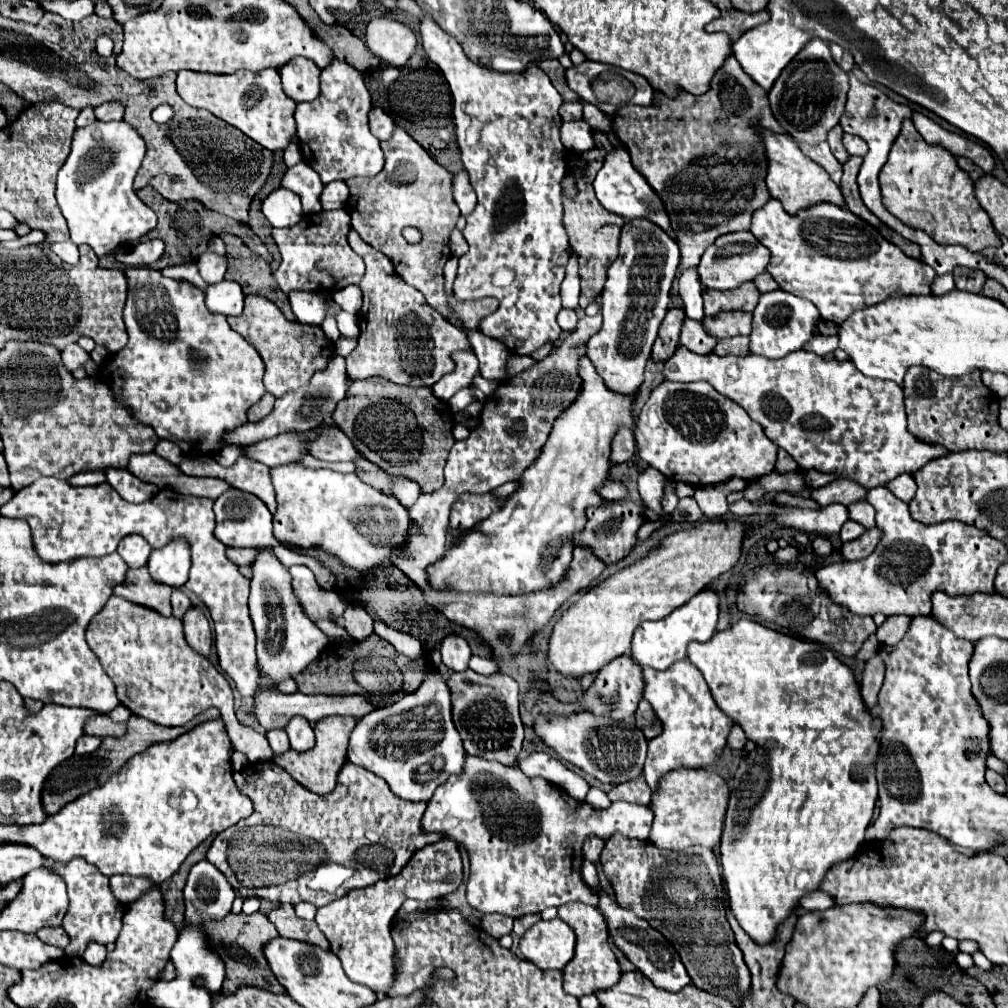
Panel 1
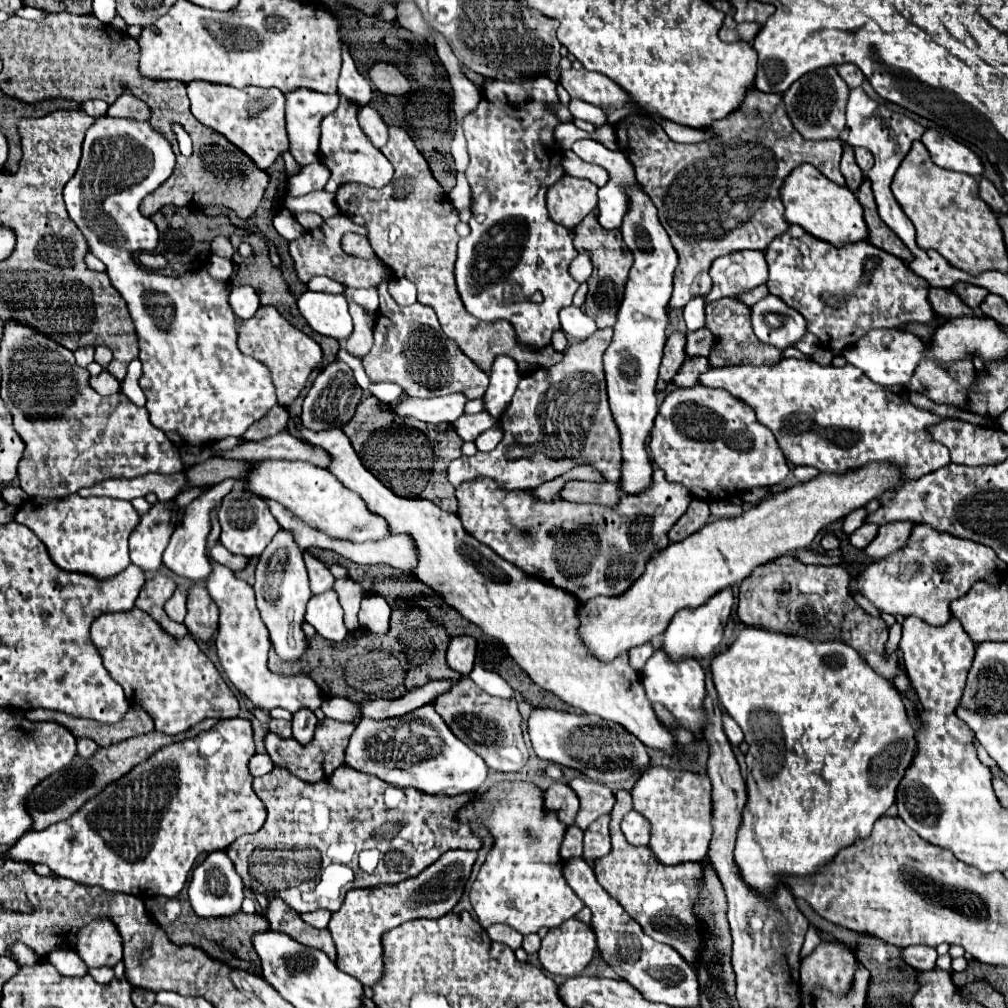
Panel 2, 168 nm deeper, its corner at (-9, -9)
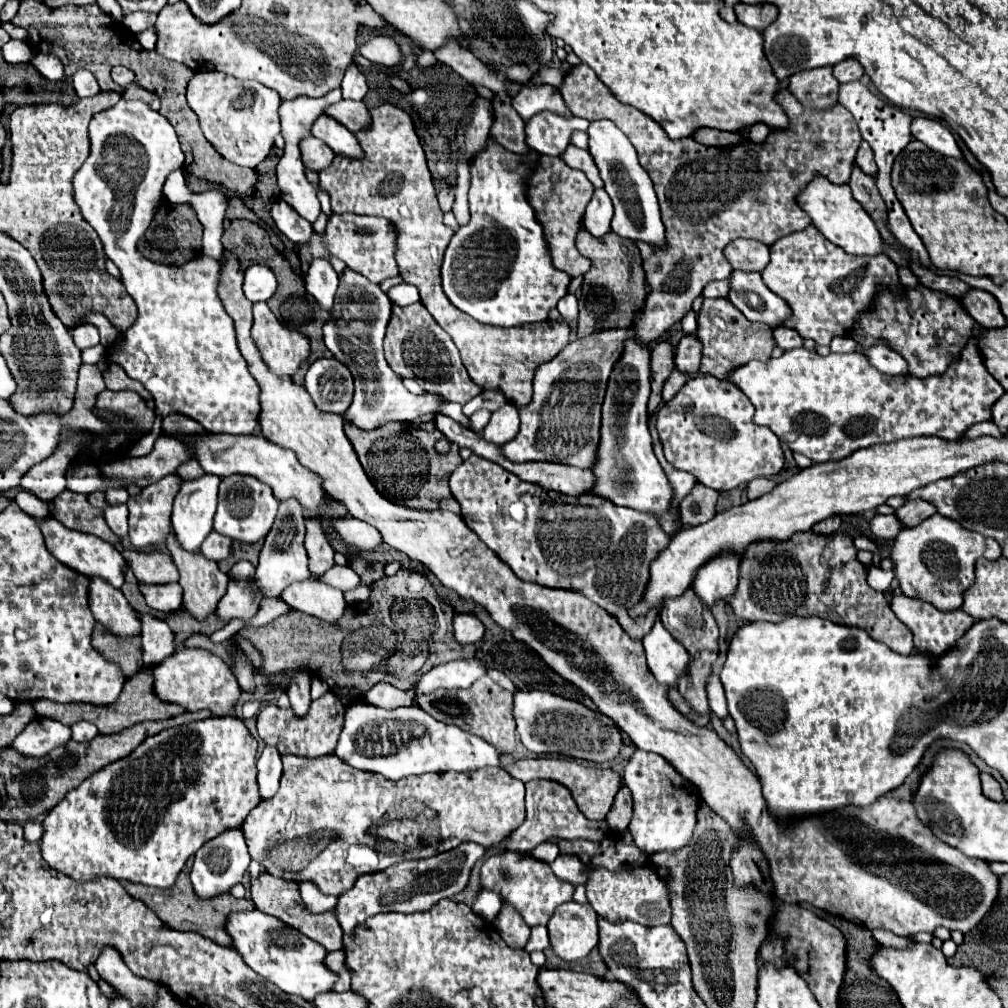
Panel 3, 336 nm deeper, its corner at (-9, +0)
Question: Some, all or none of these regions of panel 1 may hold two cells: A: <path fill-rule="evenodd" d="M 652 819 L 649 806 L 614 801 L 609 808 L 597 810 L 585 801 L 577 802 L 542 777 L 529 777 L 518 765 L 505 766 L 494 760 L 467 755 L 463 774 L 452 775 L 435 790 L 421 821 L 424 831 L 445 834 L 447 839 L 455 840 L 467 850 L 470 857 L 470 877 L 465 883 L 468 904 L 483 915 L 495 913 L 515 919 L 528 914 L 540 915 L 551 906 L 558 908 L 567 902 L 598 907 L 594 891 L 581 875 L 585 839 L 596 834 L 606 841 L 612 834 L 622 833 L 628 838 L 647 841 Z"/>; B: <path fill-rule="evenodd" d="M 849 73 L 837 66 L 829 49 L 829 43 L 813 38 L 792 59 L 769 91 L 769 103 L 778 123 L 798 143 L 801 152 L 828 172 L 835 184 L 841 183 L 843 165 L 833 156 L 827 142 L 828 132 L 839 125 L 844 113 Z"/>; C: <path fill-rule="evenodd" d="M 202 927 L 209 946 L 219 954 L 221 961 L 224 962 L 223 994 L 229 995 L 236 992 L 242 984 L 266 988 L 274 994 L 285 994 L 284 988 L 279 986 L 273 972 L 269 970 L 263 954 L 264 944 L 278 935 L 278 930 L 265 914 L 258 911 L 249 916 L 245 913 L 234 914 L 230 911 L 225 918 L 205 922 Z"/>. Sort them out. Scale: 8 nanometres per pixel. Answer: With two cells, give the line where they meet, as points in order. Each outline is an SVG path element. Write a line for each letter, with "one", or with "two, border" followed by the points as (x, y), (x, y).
A: one
B: two, border (826, 141), (813, 145), (803, 142), (799, 145)
C: one

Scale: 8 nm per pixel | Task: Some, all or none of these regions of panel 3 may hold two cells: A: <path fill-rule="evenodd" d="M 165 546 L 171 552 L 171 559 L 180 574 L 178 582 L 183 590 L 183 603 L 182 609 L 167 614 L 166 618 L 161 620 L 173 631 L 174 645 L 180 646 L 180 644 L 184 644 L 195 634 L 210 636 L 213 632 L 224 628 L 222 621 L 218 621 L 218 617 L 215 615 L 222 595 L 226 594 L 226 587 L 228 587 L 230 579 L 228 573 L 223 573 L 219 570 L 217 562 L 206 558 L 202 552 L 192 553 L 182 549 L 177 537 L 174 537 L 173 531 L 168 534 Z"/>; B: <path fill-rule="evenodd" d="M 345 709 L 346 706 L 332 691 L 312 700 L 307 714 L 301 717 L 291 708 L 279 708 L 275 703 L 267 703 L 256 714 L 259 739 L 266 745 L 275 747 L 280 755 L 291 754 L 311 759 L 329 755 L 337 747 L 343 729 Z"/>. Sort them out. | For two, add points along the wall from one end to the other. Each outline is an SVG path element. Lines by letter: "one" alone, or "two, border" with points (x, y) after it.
A: two, border (182, 609), (197, 620), (206, 618), (213, 611), (215, 612)
B: one

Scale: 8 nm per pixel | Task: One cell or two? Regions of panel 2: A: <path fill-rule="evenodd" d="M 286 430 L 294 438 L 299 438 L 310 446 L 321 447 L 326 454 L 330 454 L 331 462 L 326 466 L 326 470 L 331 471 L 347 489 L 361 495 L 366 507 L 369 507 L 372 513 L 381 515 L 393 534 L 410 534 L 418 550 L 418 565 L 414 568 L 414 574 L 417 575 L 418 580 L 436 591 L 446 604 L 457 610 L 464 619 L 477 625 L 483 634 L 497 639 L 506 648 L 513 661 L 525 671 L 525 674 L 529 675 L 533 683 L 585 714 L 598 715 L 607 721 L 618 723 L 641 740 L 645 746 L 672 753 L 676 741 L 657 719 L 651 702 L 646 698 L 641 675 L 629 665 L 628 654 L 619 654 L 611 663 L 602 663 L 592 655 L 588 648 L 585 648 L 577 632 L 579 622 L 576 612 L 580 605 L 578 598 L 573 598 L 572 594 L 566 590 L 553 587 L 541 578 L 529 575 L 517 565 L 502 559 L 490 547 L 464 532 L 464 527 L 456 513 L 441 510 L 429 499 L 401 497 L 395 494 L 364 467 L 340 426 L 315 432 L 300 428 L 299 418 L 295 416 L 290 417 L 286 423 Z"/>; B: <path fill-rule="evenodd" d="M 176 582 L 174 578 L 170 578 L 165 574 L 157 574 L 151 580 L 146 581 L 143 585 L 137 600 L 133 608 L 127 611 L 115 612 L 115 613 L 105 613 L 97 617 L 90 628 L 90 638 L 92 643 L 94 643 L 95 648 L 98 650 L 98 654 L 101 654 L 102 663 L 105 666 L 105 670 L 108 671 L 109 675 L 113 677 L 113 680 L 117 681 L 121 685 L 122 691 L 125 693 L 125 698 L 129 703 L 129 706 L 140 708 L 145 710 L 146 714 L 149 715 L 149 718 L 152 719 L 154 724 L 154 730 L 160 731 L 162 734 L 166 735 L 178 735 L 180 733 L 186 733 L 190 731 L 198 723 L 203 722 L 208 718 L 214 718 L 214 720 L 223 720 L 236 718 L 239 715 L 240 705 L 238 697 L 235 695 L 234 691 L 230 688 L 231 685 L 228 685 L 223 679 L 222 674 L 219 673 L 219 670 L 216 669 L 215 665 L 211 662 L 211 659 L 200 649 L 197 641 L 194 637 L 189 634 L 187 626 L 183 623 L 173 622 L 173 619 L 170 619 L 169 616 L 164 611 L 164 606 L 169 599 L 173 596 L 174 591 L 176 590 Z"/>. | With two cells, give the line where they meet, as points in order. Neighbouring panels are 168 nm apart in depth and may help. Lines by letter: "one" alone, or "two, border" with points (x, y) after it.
A: one
B: two, border (134, 606), (144, 610), (170, 634), (177, 637), (188, 634)

